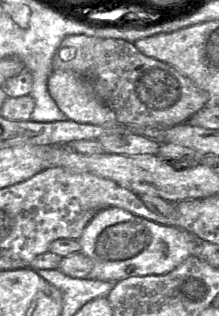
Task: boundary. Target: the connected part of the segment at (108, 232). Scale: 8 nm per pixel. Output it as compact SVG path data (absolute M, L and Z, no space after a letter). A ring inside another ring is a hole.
M117 207L99 211L84 228L78 242L80 252L94 263L89 279L99 281L167 274L195 255L202 243L179 227L161 225Z

